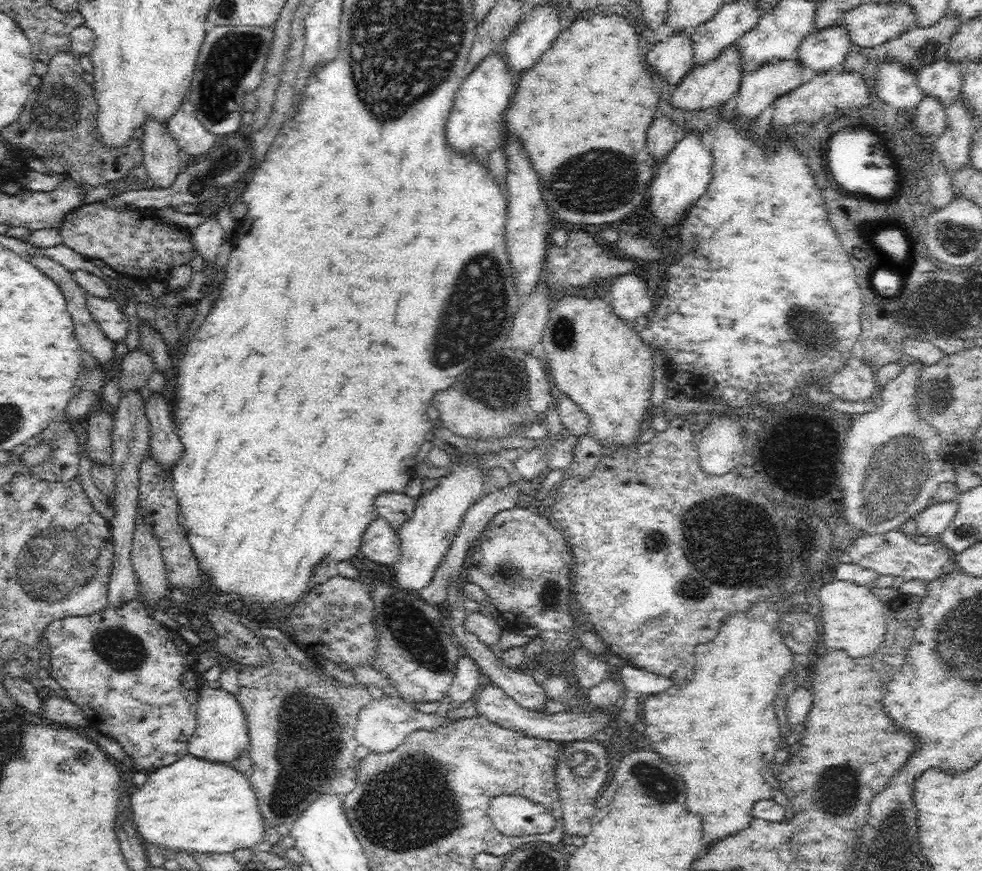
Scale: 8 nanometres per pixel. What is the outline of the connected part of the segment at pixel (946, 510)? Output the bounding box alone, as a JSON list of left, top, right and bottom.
[915,501,958,536]

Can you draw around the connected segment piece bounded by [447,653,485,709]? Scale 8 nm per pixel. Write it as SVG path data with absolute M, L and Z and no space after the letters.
M464 653L459 657L456 669L455 678L447 691L454 709L465 704L473 695L476 695L485 682L484 674L476 662Z

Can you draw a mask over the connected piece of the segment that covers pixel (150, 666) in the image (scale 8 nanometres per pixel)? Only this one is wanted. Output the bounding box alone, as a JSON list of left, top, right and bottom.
[43,600,199,773]

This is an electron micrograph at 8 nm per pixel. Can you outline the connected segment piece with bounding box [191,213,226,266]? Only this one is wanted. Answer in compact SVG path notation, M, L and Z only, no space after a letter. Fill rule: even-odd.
M209 213L206 222L198 226L196 230L191 233L196 252L202 256L204 265L212 264L216 260L216 256L220 252L220 246L226 240L225 233L221 225L216 220L214 213Z

